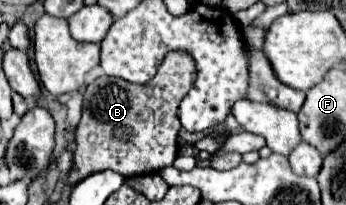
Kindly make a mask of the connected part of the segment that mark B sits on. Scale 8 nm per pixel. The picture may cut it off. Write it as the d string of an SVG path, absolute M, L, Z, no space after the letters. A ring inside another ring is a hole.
M170 50L154 80L144 86L114 76L100 76L88 84L84 92L82 120L76 126L74 168L80 174L70 174L68 182L78 182L88 174L106 168L130 178L170 166L178 154L176 138L182 128L176 110L190 86L194 86L196 74L196 62L186 50Z

